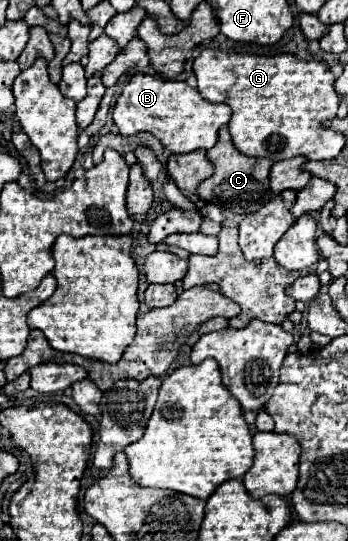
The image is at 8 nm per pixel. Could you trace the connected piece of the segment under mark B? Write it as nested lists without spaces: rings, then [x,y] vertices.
[[[135,74],[131,82],[125,84],[113,108],[113,122],[121,136],[131,136],[141,130],[151,132],[173,154],[213,148],[217,142],[217,130],[227,124],[229,118],[231,108],[227,104],[211,104],[203,100],[195,88],[181,80],[159,80],[149,74]]]

